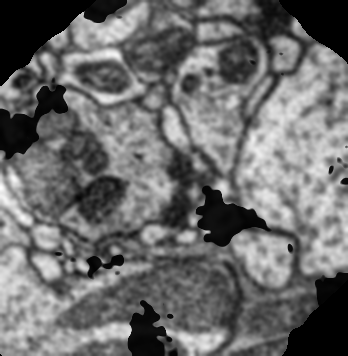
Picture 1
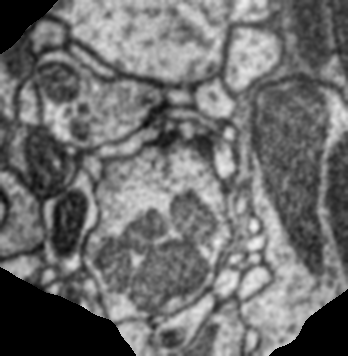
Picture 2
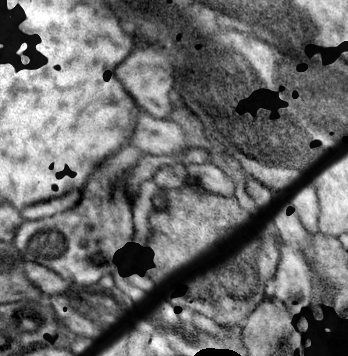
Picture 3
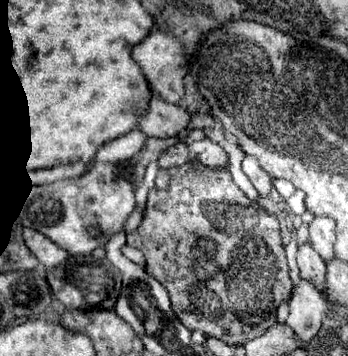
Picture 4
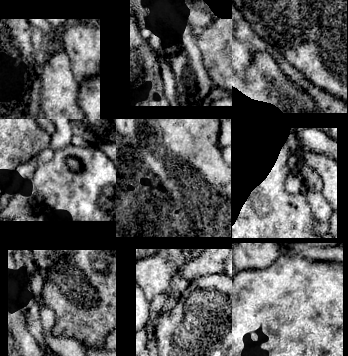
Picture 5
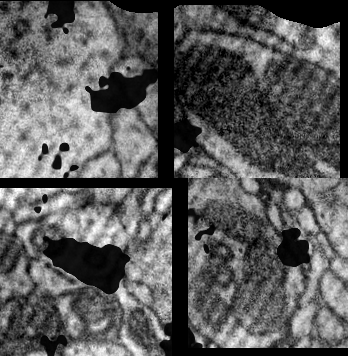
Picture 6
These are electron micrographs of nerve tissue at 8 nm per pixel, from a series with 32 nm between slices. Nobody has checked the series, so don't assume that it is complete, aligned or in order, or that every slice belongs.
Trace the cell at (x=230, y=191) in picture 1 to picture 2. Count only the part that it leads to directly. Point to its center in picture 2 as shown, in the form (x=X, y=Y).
(x=181, y=98)

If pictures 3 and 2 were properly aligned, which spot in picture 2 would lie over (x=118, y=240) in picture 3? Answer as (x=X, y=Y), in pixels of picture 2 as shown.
(x=108, y=134)

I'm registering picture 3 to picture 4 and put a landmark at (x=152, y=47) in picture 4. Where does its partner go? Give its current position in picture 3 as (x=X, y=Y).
(x=132, y=65)

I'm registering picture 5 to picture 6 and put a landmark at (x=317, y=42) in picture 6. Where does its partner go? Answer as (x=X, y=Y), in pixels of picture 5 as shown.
(x=248, y=56)

